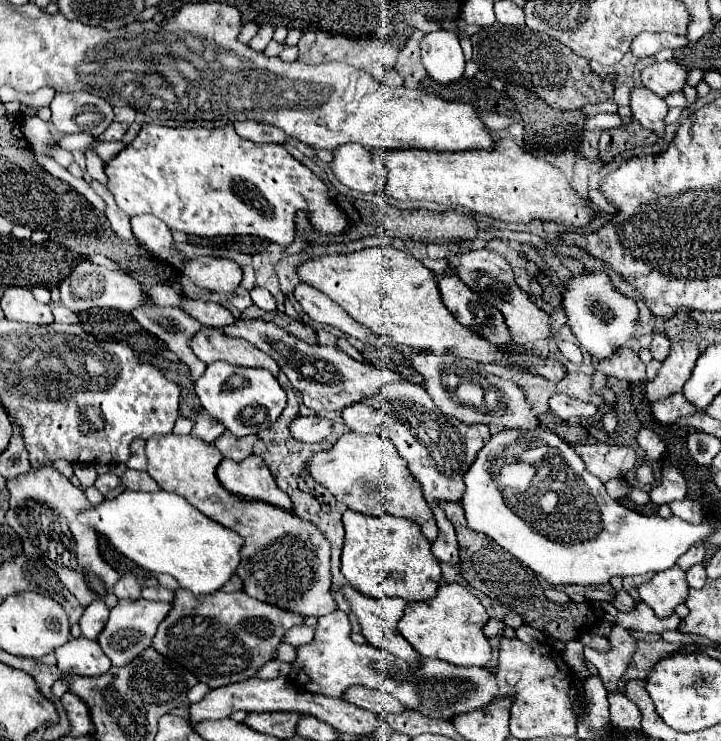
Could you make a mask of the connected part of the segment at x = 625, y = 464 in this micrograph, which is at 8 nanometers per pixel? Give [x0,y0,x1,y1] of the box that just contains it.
[574,444,636,482]

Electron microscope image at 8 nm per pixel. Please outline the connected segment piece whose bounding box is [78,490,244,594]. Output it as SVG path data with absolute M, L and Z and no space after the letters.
M124 490L116 500L82 510L78 520L94 526L112 546L152 574L170 574L178 584L194 594L218 592L240 564L244 538L234 530L210 520L182 496L172 492L132 492Z

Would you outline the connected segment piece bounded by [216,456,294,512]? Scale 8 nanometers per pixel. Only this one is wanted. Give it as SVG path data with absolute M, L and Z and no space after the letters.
M248 456L242 462L222 460L216 468L218 482L242 500L266 502L276 508L292 512L292 500L284 494L260 456Z

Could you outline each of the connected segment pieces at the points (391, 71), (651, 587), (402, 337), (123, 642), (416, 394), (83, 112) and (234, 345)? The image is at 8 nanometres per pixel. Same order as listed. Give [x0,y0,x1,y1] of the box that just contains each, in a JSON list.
[[298,32,404,88],[638,566,688,618],[298,246,566,382],[98,600,172,666],[342,380,490,568],[52,91,114,136],[190,326,278,376]]

